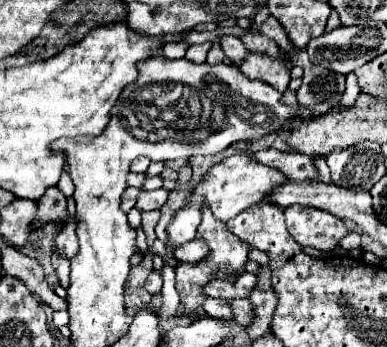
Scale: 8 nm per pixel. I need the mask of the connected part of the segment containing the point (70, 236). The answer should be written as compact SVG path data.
M69 219L67 225L59 231L59 235L55 239L55 247L57 247L59 257L71 259L79 251L79 243L77 243L77 235L75 235L75 223L77 223L75 219Z

